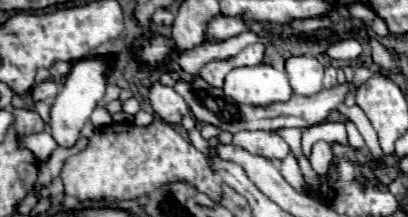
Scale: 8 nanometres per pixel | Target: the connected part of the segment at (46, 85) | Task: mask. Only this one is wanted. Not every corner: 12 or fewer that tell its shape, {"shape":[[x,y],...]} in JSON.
{"shape":[[52,80],[36,84],[30,90],[34,102],[50,100],[58,94]]}

